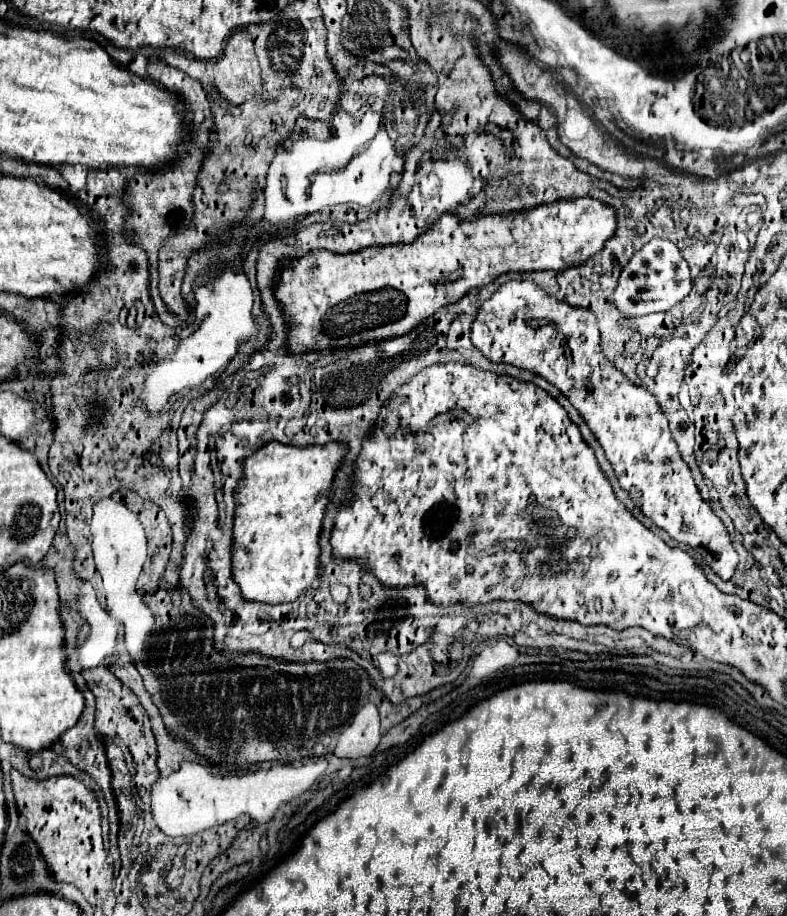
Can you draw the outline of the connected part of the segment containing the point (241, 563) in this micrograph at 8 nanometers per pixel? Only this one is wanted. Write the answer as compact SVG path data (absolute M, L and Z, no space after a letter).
M269 442L247 458L243 482L237 490L233 526L233 576L245 600L267 604L293 602L319 582L323 576L323 566L319 562L321 526L327 504L331 502L329 492L347 452L349 446L345 442L329 442L325 446L285 446L281 442Z

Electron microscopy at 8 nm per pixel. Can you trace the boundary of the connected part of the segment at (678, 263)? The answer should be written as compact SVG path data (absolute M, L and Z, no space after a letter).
M651 240L623 266L617 288L611 296L611 304L619 308L623 316L647 316L653 312L667 312L677 306L691 292L689 266L683 260L677 246L669 240Z

